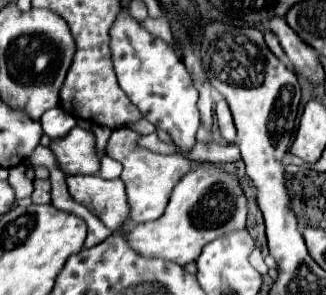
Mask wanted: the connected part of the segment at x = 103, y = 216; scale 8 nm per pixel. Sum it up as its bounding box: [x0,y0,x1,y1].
[66,175,130,231]

